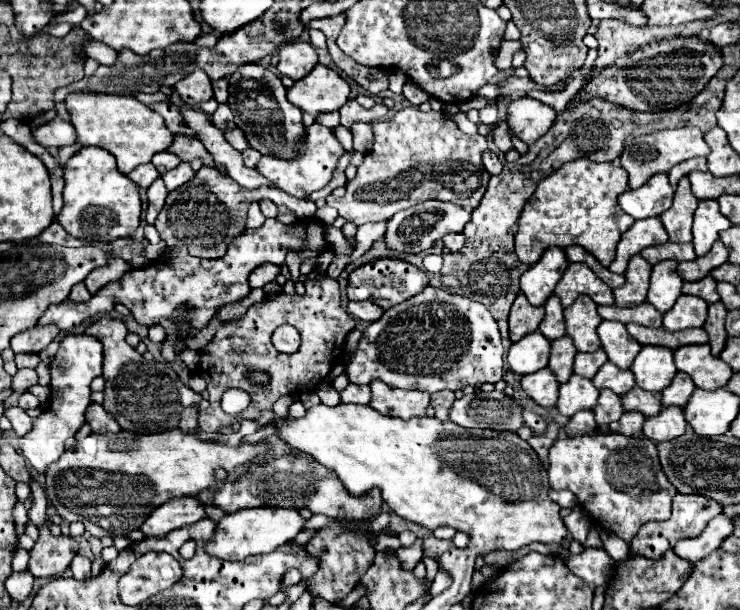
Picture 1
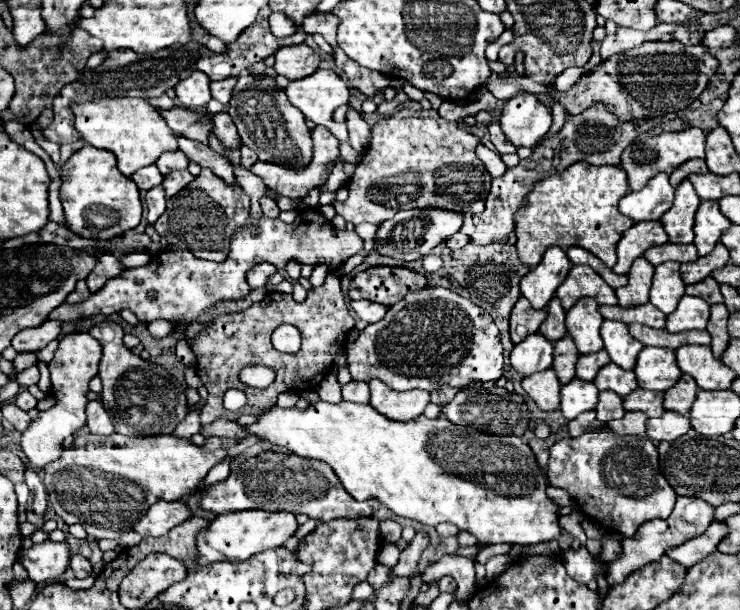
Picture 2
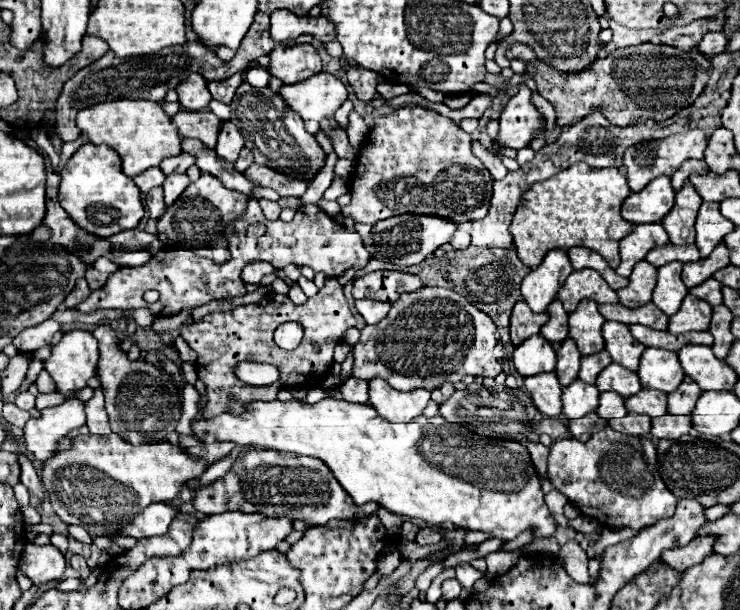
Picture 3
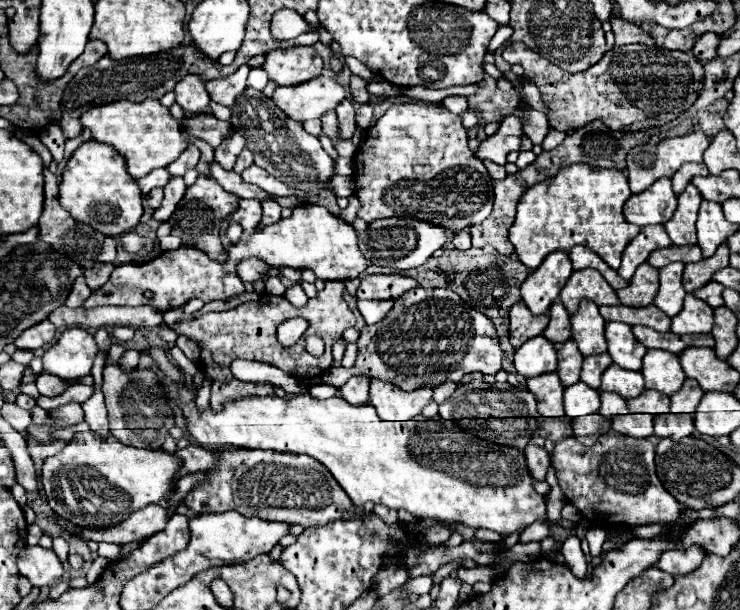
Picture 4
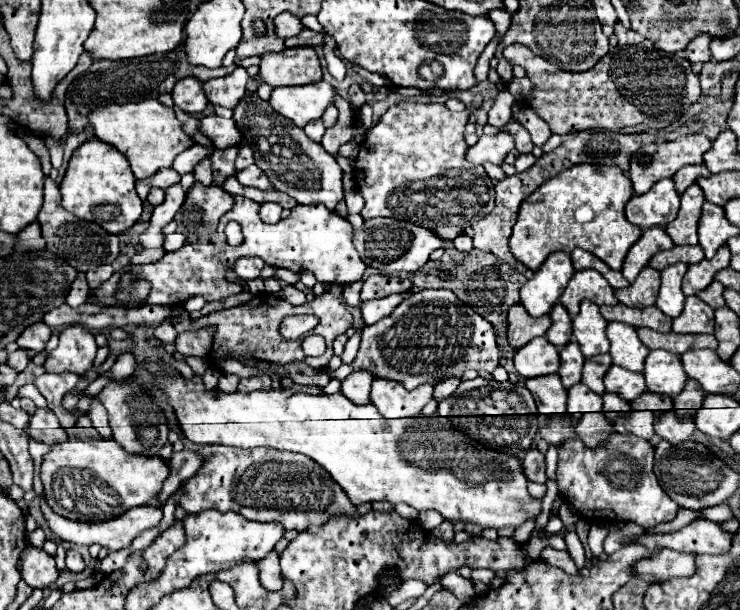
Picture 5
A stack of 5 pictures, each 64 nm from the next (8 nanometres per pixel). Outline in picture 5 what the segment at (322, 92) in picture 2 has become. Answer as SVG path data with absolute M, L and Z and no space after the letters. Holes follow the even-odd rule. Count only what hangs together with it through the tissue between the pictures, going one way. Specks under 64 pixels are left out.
M326 80L308 84L308 86L292 86L292 88L274 88L270 96L272 108L290 118L294 124L304 128L310 120L316 120L324 114L324 110L334 104L334 96L338 90Z

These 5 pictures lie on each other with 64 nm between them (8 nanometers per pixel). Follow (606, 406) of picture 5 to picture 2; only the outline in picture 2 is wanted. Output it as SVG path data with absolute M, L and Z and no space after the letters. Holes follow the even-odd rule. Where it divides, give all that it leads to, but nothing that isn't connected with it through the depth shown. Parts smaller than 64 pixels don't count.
M611 390L600 391L598 406L596 406L596 418L600 422L622 418L624 414L623 399Z

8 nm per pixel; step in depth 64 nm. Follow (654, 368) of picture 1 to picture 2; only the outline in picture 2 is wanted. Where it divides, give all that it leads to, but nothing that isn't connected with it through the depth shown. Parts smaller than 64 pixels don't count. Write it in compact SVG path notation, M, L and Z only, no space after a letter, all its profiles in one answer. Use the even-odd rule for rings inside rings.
M648 346L638 354L634 372L640 388L658 392L672 388L682 376L676 364L676 356L670 348L648 348Z

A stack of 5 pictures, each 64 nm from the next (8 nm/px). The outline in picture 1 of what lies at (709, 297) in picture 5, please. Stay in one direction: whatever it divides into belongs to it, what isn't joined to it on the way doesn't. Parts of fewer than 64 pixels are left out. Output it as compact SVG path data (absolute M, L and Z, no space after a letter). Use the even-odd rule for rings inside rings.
M710 274L704 276L702 280L696 280L696 282L684 282L682 294L700 296L700 298L704 298L708 304L720 300L720 296L718 296L718 292L716 292L716 280L714 280Z

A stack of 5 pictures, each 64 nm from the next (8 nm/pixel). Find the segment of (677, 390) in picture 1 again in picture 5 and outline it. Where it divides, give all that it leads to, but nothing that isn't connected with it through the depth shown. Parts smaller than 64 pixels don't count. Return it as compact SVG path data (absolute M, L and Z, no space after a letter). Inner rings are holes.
M688 380L684 390L674 398L674 412L684 416L684 414L692 414L700 408L704 398L704 390L700 388L700 384L696 380Z

